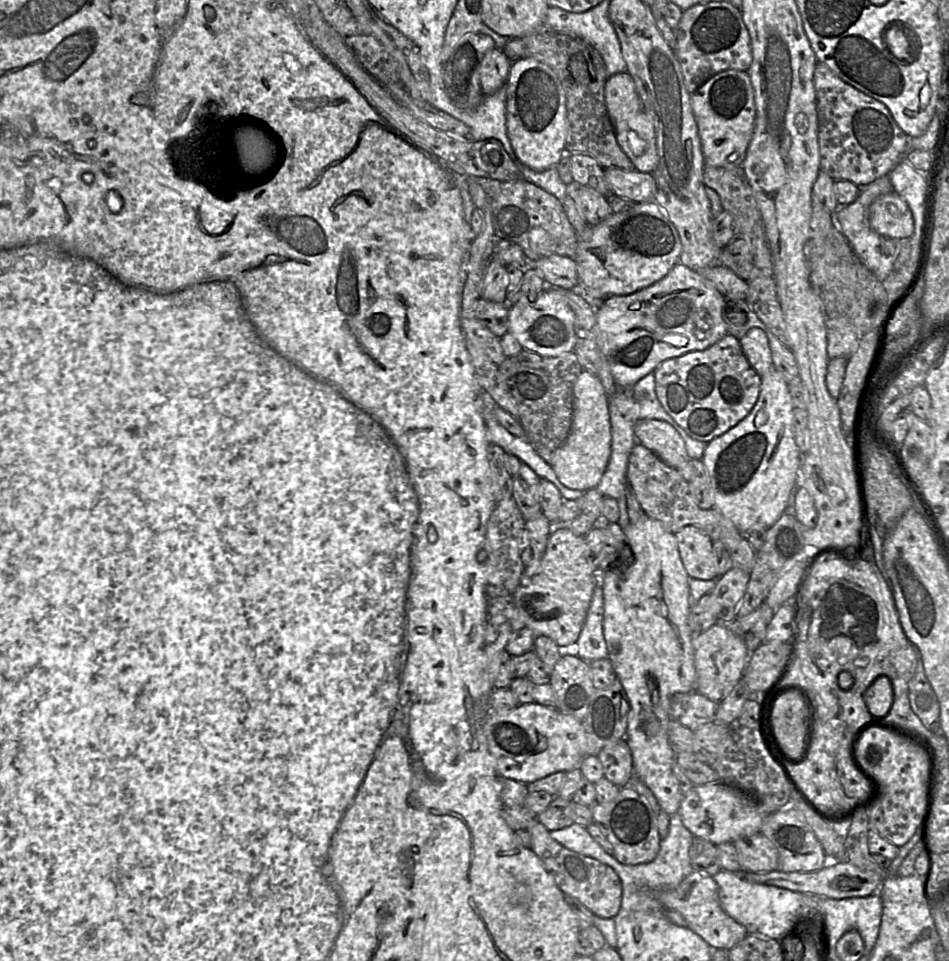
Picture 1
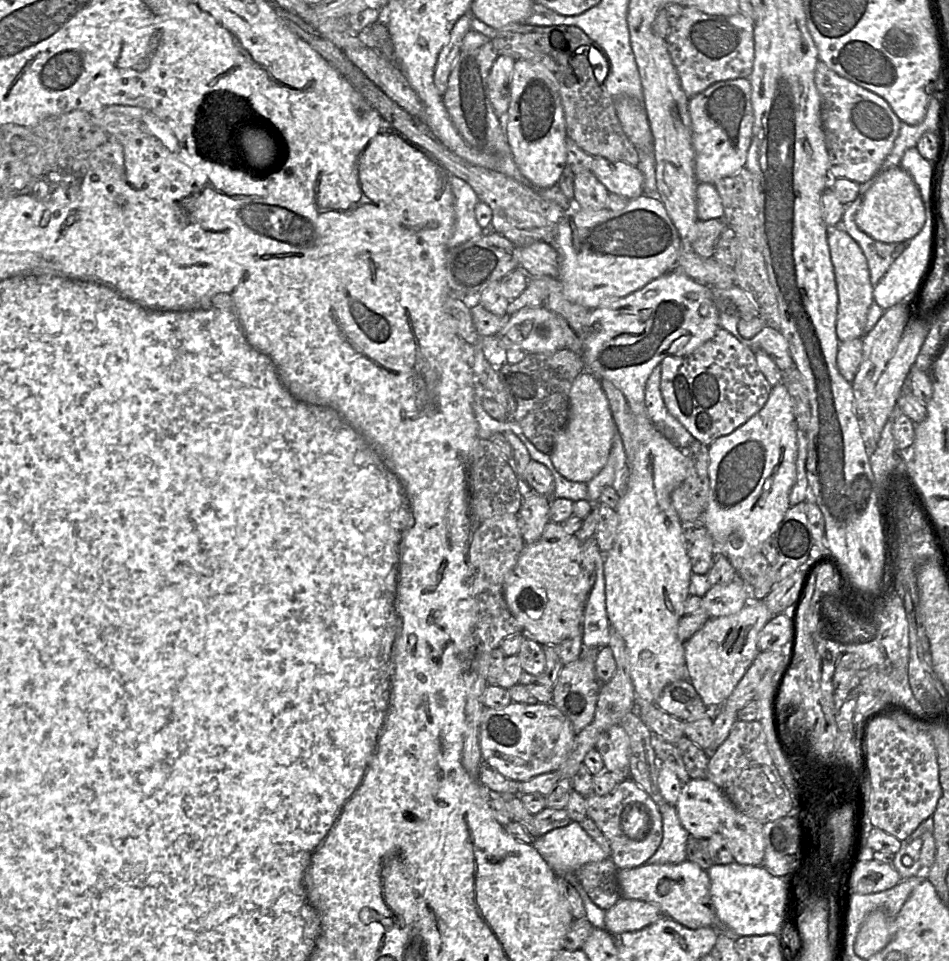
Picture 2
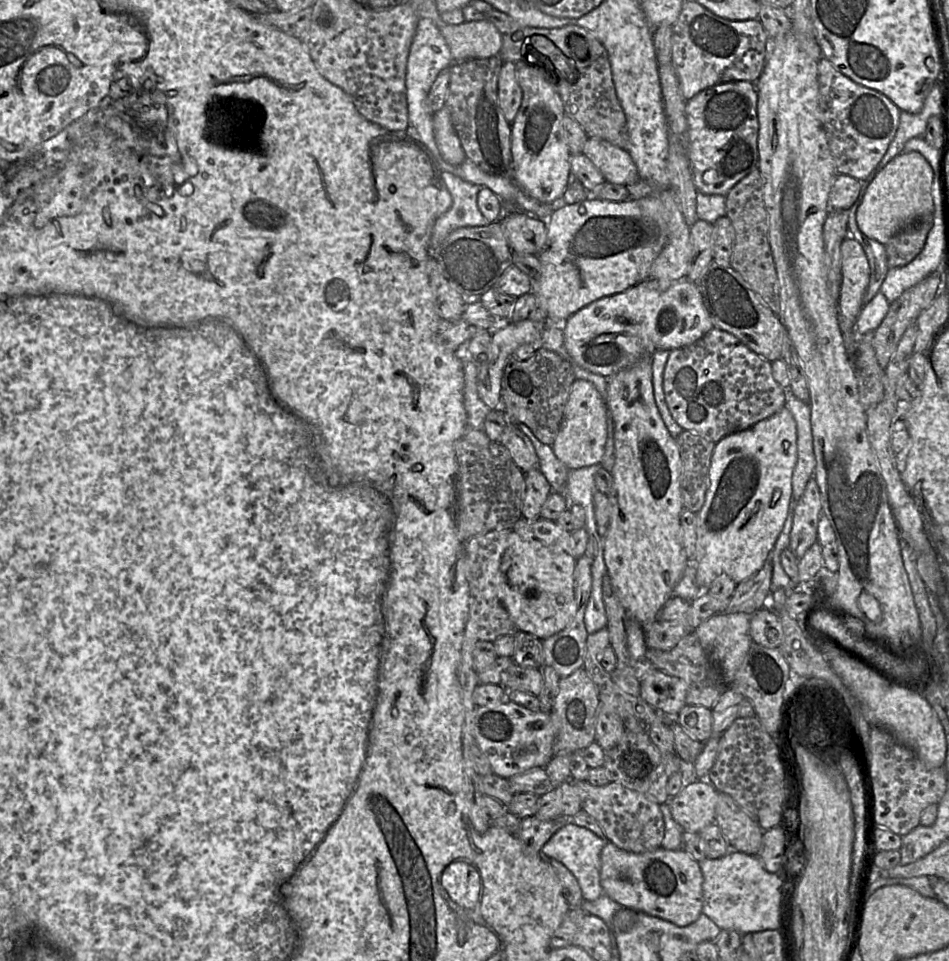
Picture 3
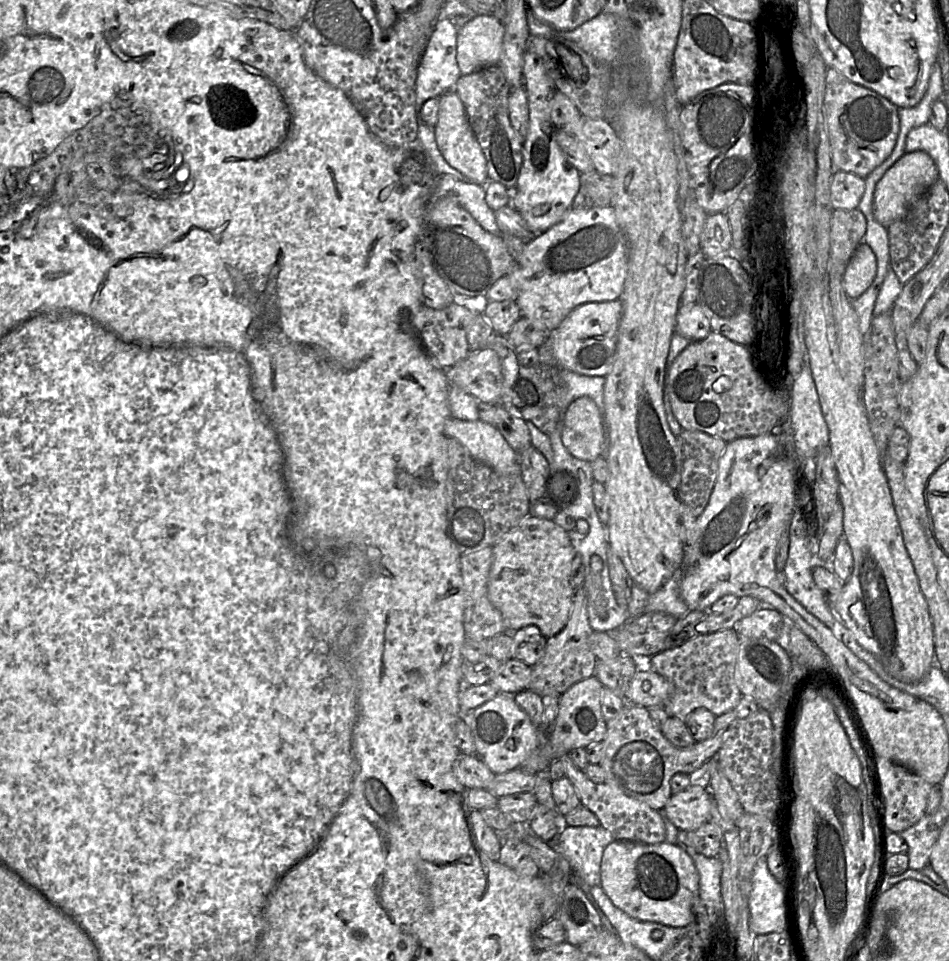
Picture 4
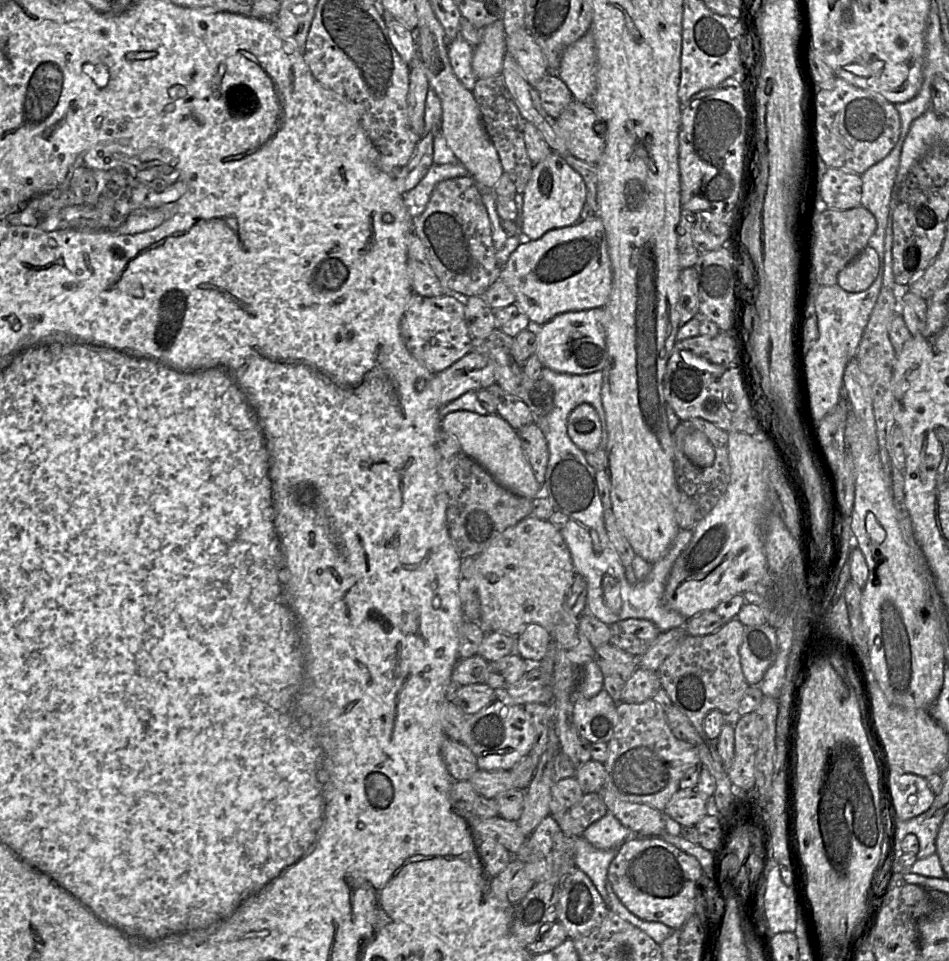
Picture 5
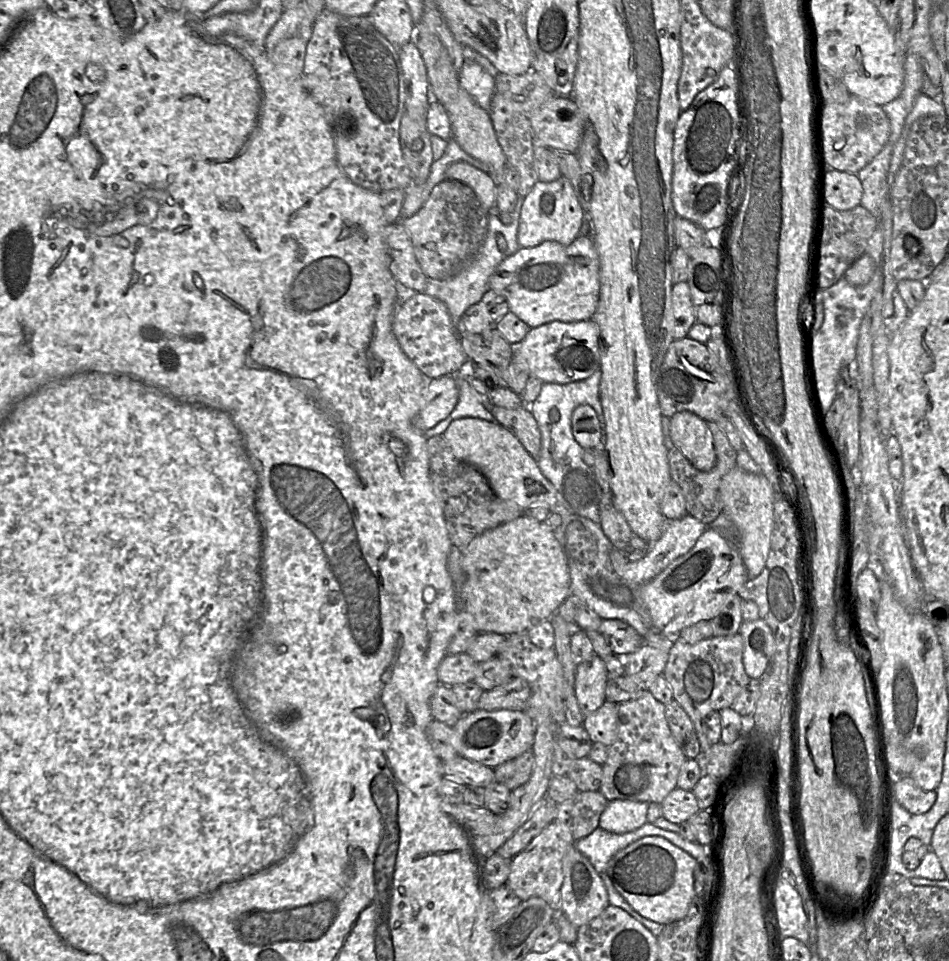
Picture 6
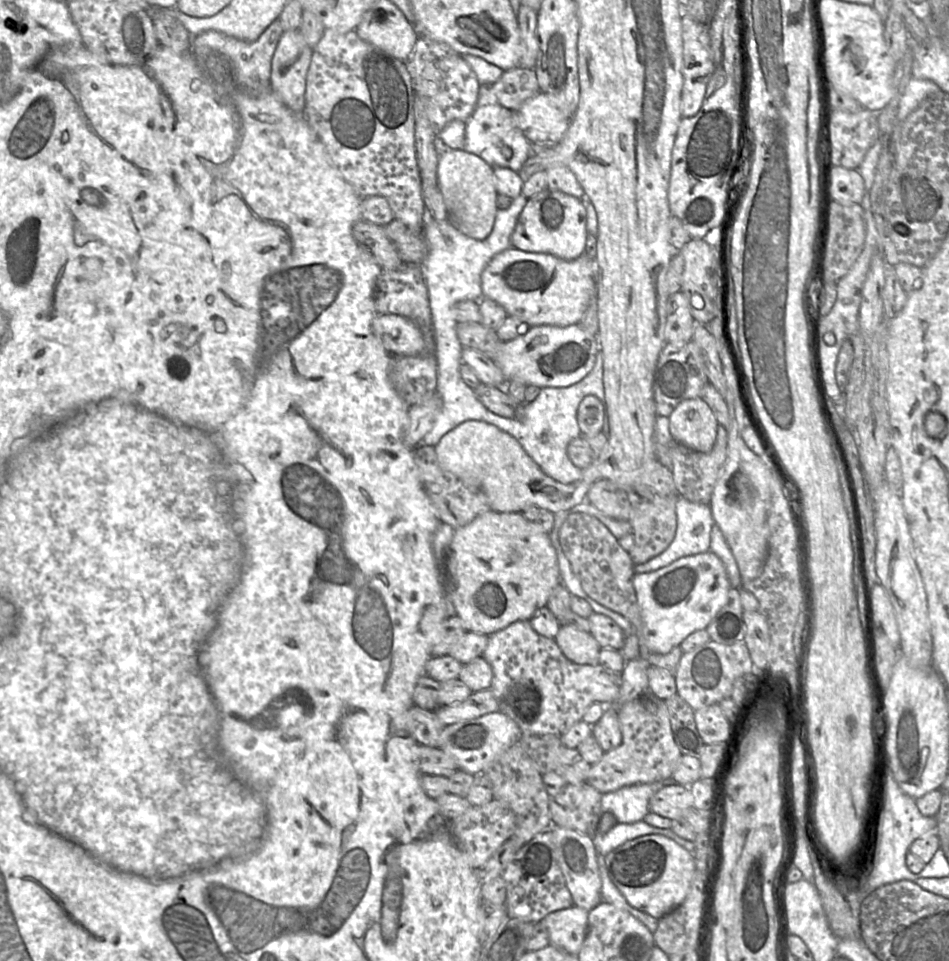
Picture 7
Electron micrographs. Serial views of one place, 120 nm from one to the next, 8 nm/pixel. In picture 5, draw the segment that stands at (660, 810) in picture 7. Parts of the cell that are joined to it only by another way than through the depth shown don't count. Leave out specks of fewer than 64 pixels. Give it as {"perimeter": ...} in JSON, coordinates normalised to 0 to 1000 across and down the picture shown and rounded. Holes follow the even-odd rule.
{"perimeter":[[[714,821],[698,845],[719,861],[731,861],[744,848],[746,830],[731,821]]]}

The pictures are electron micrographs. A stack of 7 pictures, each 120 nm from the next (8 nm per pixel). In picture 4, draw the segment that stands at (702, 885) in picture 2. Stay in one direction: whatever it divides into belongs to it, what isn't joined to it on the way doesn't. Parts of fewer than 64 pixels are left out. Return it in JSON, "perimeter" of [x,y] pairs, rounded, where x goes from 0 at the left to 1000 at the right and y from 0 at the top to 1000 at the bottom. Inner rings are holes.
{"perimeter":[[[645,875],[635,887],[632,916],[645,940],[671,957],[706,965],[721,965],[731,957],[737,909],[729,892],[713,878]]]}

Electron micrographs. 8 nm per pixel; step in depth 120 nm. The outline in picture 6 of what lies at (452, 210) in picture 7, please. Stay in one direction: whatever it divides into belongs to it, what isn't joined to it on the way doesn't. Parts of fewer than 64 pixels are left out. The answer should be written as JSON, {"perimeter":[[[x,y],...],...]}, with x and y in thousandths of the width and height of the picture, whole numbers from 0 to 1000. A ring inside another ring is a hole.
{"perimeter":[[[484,168],[473,172],[470,186],[481,187],[494,194],[513,220],[522,216],[524,194],[516,181]]]}

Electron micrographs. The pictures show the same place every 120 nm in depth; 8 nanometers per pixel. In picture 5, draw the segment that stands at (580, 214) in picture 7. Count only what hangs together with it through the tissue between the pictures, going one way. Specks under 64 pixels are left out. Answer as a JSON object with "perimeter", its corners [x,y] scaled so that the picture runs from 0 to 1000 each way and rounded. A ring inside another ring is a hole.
{"perimeter":[[[587,159],[562,172],[553,195],[548,235],[549,254],[570,248],[575,241],[608,232],[616,211],[617,196],[613,184]]]}

